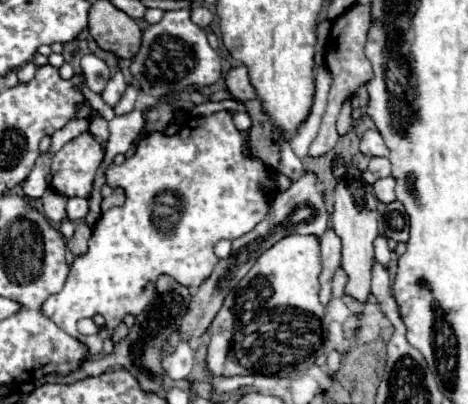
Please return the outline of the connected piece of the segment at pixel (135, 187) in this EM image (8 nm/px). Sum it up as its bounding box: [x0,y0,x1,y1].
[42,112,276,356]

